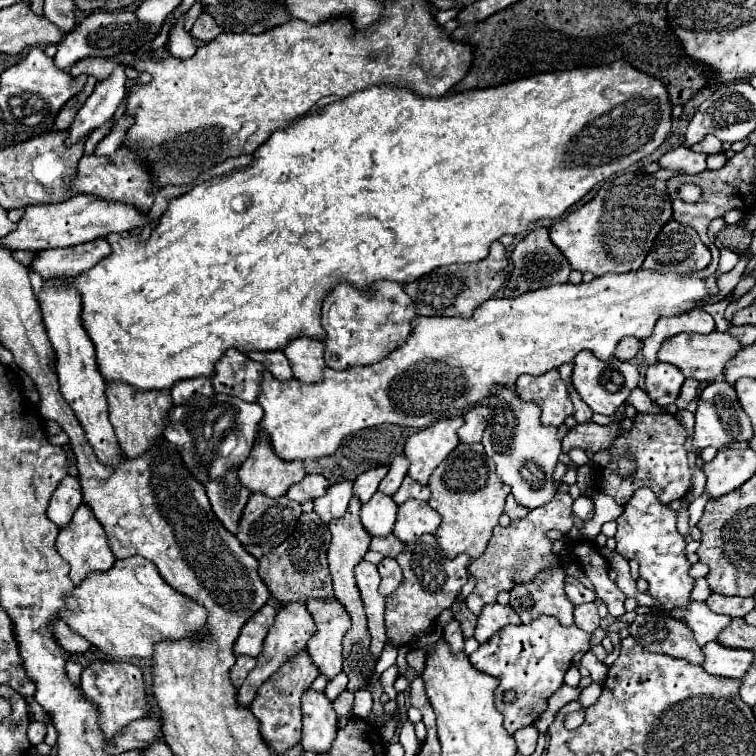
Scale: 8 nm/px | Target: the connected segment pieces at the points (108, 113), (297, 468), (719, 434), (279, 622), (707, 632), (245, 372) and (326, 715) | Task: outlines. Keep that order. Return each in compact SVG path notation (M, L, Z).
M118 65L106 81L96 83L94 93L78 109L74 121L68 129L66 147L88 137L94 129L98 129L108 119L114 117L118 105L126 97L126 81L128 81L128 77L124 73L124 65Z
M254 443L250 459L238 469L242 487L250 493L262 493L268 497L284 495L294 483L300 483L304 475L302 461L282 463L266 443Z
M714 381L706 389L702 389L698 397L698 409L696 409L696 425L694 425L694 447L696 449L706 449L706 447L716 447L722 449L724 445L732 441L748 441L752 439L752 425L748 415L738 403L736 391L730 383L726 381Z
M292 603L292 605L286 605L286 607L280 607L278 609L278 615L276 615L276 621L274 621L274 627L270 627L268 635L266 635L266 643L264 643L264 649L262 653L258 655L258 665L254 667L254 671L250 671L250 675L244 679L242 687L238 689L238 705L240 707L250 707L252 701L256 699L256 693L258 693L258 687L270 677L274 675L286 661L294 659L300 651L306 649L306 643L308 639L314 635L314 621L310 617L310 613L306 611L306 605L304 603Z
M690 601L686 607L682 607L682 605L672 607L670 615L684 621L694 631L696 641L700 645L714 641L718 637L718 633L732 620L731 617L710 611L710 607L702 601Z
M228 351L216 363L212 377L216 393L226 393L242 401L256 401L260 395L260 381L266 367L242 355L240 351Z
M308 689L302 695L302 715L304 715L304 727L300 739L302 749L312 751L316 755L328 751L338 731L332 703L326 699L324 693Z

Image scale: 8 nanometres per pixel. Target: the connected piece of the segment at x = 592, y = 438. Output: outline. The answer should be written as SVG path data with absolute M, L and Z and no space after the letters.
M586 423L586 425L574 425L568 429L566 437L562 439L562 451L568 453L572 449L584 449L584 451L600 451L600 447L606 447L606 439L618 431L618 423L612 425L596 425L596 423Z

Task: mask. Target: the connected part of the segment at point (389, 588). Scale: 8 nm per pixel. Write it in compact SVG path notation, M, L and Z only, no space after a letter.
M382 559L378 563L378 571L380 571L380 577L382 577L382 583L380 583L378 591L382 595L394 593L398 589L398 585L402 583L402 569L396 563L396 559Z

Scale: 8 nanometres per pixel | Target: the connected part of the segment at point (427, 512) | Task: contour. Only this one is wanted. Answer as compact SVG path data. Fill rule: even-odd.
M406 501L398 507L398 517L394 523L394 535L402 543L412 543L424 533L436 533L440 525L440 515L424 501Z

